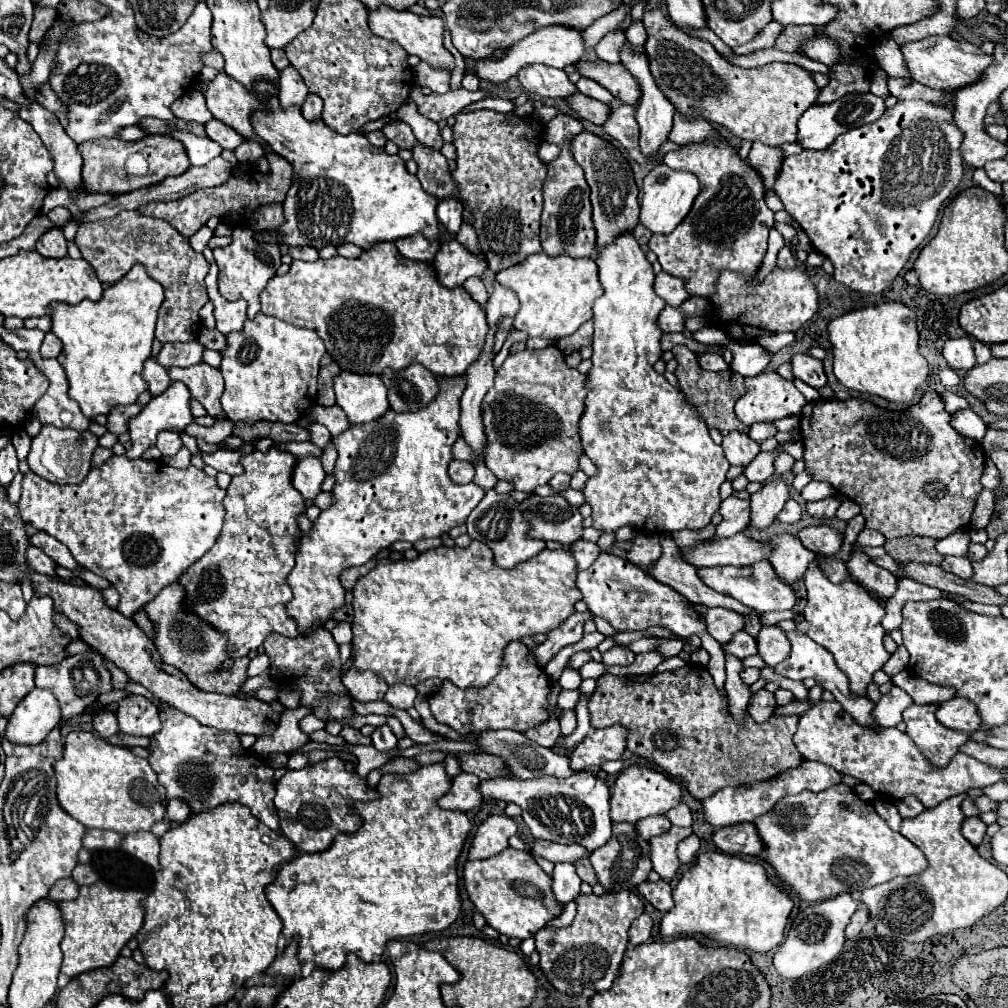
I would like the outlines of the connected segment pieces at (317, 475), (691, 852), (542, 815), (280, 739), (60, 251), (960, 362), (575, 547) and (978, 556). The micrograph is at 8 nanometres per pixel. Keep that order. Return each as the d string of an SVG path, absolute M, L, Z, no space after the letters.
M317 456L297 458L293 472L291 472L291 482L301 492L303 498L313 500L321 492L323 478L325 478L325 472L323 472L321 460Z
M691 834L679 844L679 850L677 850L677 858L679 858L681 866L689 868L695 862L697 852L699 852L699 838L695 834Z
M575 772L569 778L539 776L531 780L499 776L481 780L479 792L485 798L495 798L521 806L521 818L531 830L533 838L561 844L579 844L587 852L601 848L611 838L613 822L609 818L609 788L601 778L591 772Z
M295 708L295 710L285 710L281 714L281 724L279 730L273 732L273 736L259 736L253 750L261 756L273 754L273 752L297 752L307 744L307 734L299 730L299 720L307 716L309 710L305 708Z
M61 228L47 230L37 240L37 252L45 258L63 258L63 256L67 256L67 240L63 236L63 230Z
M967 336L963 338L949 338L943 346L943 358L953 370L971 370L975 366L973 344Z
M577 540L577 542L571 544L567 550L569 550L571 556L575 558L579 570L589 568L589 564L593 564L593 560L599 556L599 548L597 548L597 544L593 544L593 542L585 542L585 540Z
M970 543L968 550L968 560L970 562L980 561L988 554L984 544Z

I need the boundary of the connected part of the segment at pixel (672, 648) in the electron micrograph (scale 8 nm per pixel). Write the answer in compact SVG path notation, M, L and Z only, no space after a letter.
M673 638L673 640L663 640L661 646L659 646L659 652L661 652L663 656L671 658L671 656L677 656L677 654L683 650L683 646L685 646L685 642L683 642L683 640L677 640L677 638Z

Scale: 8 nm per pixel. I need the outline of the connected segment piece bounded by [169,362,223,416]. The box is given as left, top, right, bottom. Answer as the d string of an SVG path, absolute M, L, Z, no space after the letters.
M193 364L189 368L169 368L171 380L183 382L191 396L199 400L209 416L221 416L221 394L223 394L223 376L219 368L213 368L209 364Z

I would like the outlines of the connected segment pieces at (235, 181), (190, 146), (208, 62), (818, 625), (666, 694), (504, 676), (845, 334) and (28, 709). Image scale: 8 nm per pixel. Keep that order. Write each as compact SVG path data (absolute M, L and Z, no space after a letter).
M267 156L271 170L269 174L259 174L259 172L249 172L249 180L247 176L239 176L239 178L229 178L225 184L221 186L213 186L213 188L205 188L199 192L193 192L181 200L175 202L153 202L153 204L143 204L139 206L139 212L151 218L163 218L167 220L173 228L177 228L183 236L191 236L195 234L209 216L219 216L223 218L231 218L233 222L241 224L247 220L249 212L253 212L253 208L261 206L261 204L271 204L271 202L283 202L287 196L287 190L291 188L291 180L293 180L293 166L281 158L281 156Z
M175 132L171 134L173 138L181 140L185 150L187 150L187 156L191 160L191 166L205 166L207 162L211 162L215 156L221 154L221 146L217 142L213 142L211 138L199 138L199 136L193 136L193 134L181 134L181 132Z
M215 49L203 56L203 63L205 66L215 68L219 72L221 72L224 68L224 58Z
M817 562L809 566L805 574L805 586L807 586L807 604L803 608L803 616L809 624L807 634L833 654L835 664L849 678L851 692L857 696L867 696L867 686L873 682L873 674L881 670L891 656L883 648L885 636L885 630L881 626L881 620L885 616L883 606L877 604L857 584L841 584L841 586L831 584L827 576L817 568Z
M687 666L675 672L659 672L651 674L647 680L637 682L631 680L629 674L615 676L615 674L601 674L597 678L597 688L589 696L587 702L591 714L593 728L607 728L607 726L623 726L627 730L627 750L655 762L665 774L673 780L683 784L689 794L697 800L709 798L717 788L723 786L739 786L759 782L771 776L781 774L787 768L793 768L801 762L801 754L793 744L793 734L797 730L799 716L771 716L763 726L755 724L751 718L741 726L733 720L729 711L727 694L719 694L713 684L711 674L699 666Z
M509 642L503 652L503 662L499 674L491 680L489 686L479 690L463 690L451 682L443 682L439 692L429 698L431 712L437 722L451 726L453 730L461 730L459 734L467 734L467 730L521 730L527 732L537 724L547 720L547 692L549 692L549 676L543 668L527 662L527 646L521 642Z
M883 302L879 306L847 312L829 324L829 338L835 356L835 376L849 390L907 404L929 376L927 360L917 348L919 332L915 314L905 304Z
M31 690L7 722L5 738L15 746L39 744L61 722L59 704L49 690Z

